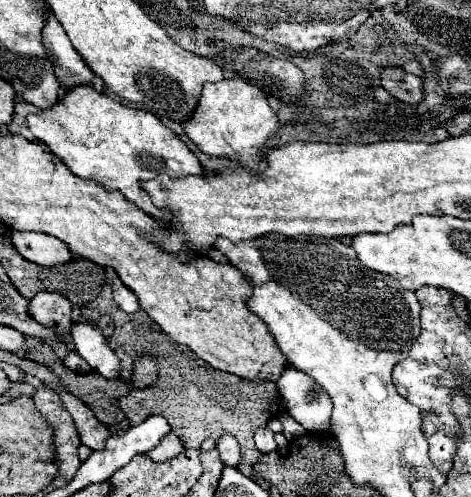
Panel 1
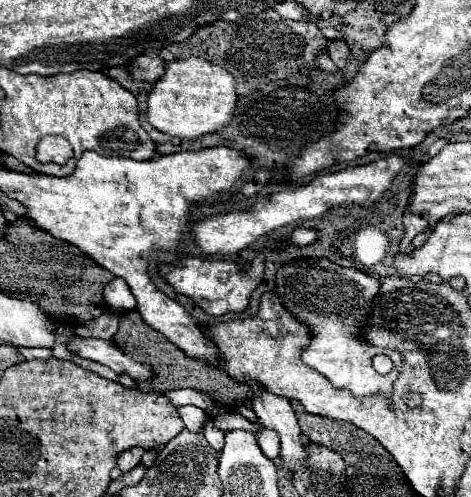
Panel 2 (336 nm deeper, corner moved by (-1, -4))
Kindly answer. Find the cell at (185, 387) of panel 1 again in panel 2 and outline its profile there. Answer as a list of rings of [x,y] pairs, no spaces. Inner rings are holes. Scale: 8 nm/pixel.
[[[128,311],[120,317],[120,327],[116,331],[116,335],[112,337],[112,341],[124,351],[128,353],[132,359],[146,363],[154,369],[156,377],[148,383],[138,383],[140,391],[170,391],[170,389],[196,389],[206,393],[212,401],[224,405],[224,407],[236,407],[240,405],[250,393],[252,389],[248,385],[240,385],[238,381],[232,381],[224,371],[220,369],[212,369],[210,365],[204,365],[202,361],[192,361],[190,357],[184,357],[184,353],[180,353],[180,349],[176,349],[176,345],[172,345],[162,333],[156,333],[156,329],[152,329],[150,325],[144,325],[144,321],[140,321],[140,315],[134,311]]]

